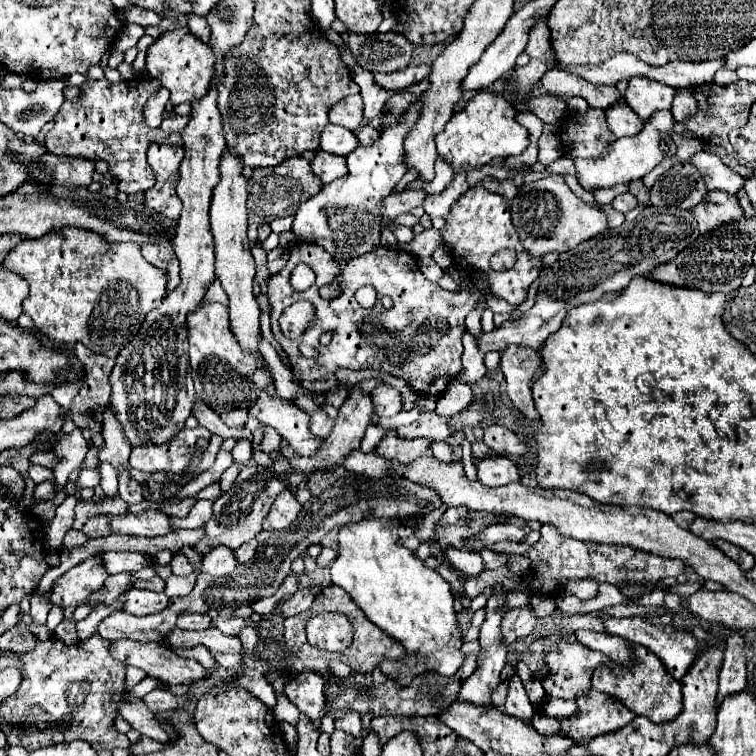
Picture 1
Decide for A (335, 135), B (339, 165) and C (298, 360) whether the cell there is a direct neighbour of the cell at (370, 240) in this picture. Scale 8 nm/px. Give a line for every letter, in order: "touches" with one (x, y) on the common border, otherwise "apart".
A: touches (353, 150)
B: touches (341, 177)
C: touches (322, 249)

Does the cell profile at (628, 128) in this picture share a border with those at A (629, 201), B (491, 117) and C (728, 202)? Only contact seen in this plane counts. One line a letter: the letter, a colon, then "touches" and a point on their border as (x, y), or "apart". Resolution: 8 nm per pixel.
A: apart
B: apart
C: apart

